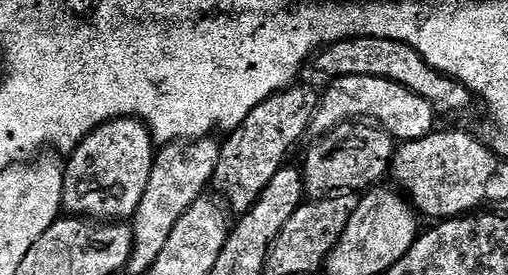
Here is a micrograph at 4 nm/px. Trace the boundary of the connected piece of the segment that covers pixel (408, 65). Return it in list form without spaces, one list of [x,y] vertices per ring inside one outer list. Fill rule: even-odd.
[[[348,37],[326,45],[312,58],[314,65],[325,79],[350,77],[351,75],[371,75],[375,79],[391,79],[391,83],[399,83],[399,87],[407,87],[419,99],[427,99],[431,103],[434,114],[449,117],[452,113],[465,113],[475,105],[473,93],[467,86],[453,77],[446,77],[435,67],[431,67],[415,51],[415,47],[407,47],[407,43],[399,43],[395,39],[379,39],[378,37]]]

